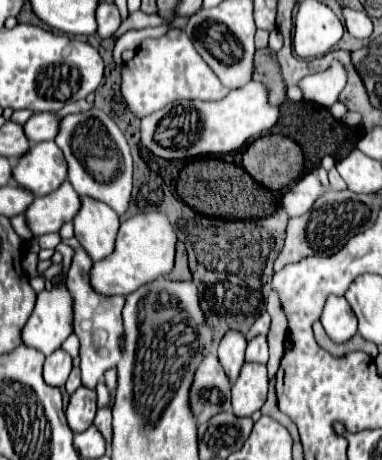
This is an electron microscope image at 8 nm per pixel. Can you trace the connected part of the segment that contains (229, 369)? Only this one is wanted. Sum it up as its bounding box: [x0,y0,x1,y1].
[218,329,246,383]

